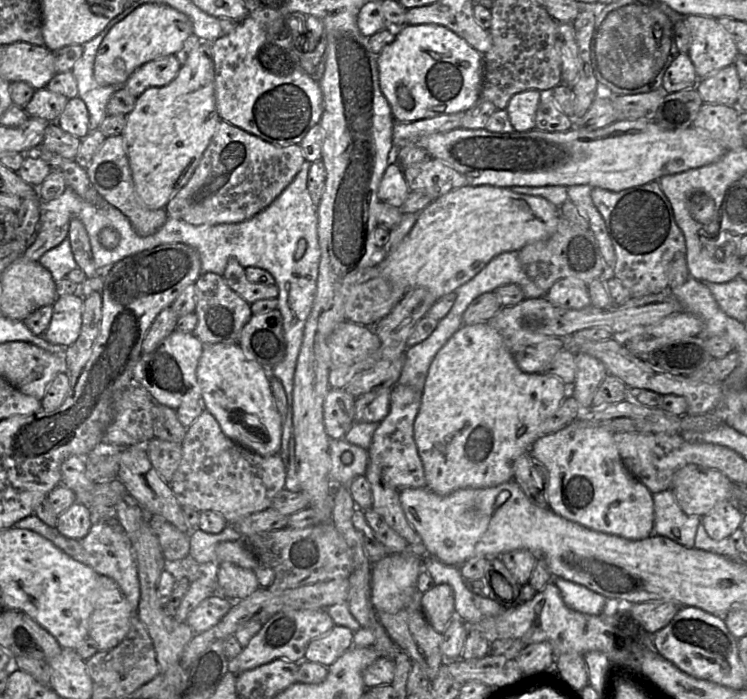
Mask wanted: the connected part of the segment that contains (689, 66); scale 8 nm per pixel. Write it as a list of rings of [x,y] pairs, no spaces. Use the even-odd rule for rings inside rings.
[[[679,52],[666,69],[661,87],[668,93],[695,88],[699,78],[695,73],[693,63],[686,53]]]

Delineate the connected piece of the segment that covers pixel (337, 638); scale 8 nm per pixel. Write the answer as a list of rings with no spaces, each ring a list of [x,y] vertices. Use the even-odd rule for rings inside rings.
[[[334,625],[326,634],[312,640],[304,660],[330,666],[353,646],[354,632],[345,626]]]

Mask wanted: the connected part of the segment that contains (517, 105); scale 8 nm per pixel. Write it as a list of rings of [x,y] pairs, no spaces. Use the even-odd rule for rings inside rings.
[[[535,89],[519,92],[511,97],[505,110],[515,131],[535,129],[535,116],[540,97],[540,91]]]

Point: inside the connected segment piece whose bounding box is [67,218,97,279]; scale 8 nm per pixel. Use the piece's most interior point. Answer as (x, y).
(79, 240)

